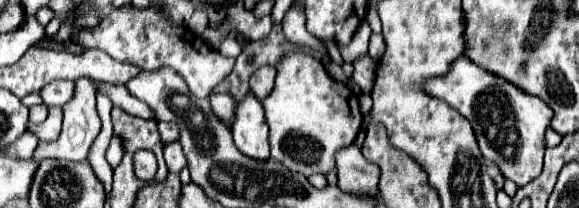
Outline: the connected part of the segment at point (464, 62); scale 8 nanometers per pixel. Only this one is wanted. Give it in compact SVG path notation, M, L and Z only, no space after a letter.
M467 56L457 58L449 74L427 80L425 92L445 100L471 122L483 156L493 160L501 168L503 176L513 180L517 186L525 186L539 176L545 152L543 134L553 118L553 110L541 98L523 94L523 90L515 88L511 82L475 66Z

